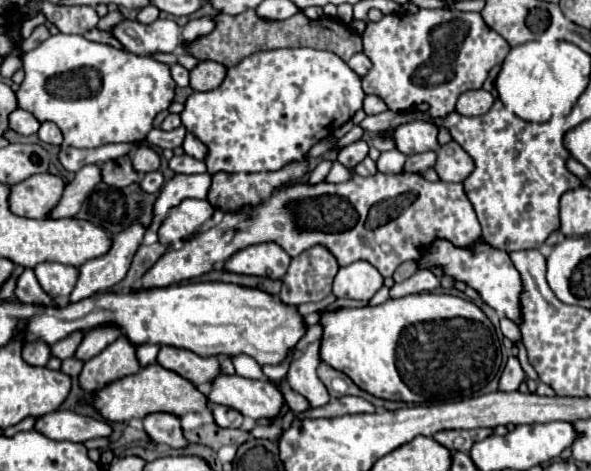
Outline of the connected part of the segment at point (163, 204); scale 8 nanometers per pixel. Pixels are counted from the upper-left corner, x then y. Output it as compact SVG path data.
M175 174L159 192L155 206L153 206L153 222L149 226L151 232L157 232L163 220L167 218L167 212L179 202L183 202L187 196L207 196L211 186L209 174Z

